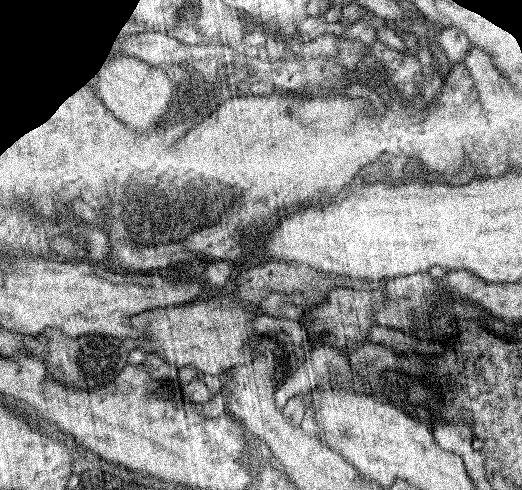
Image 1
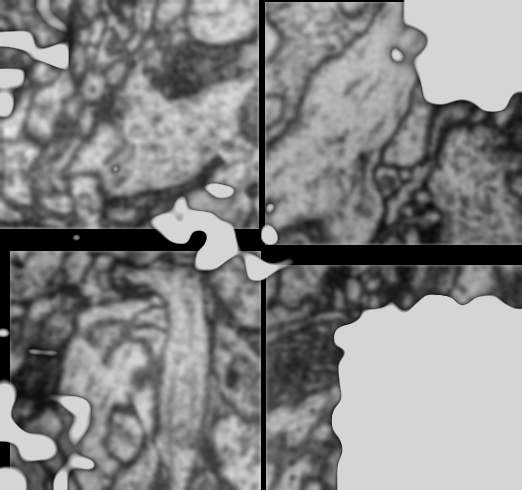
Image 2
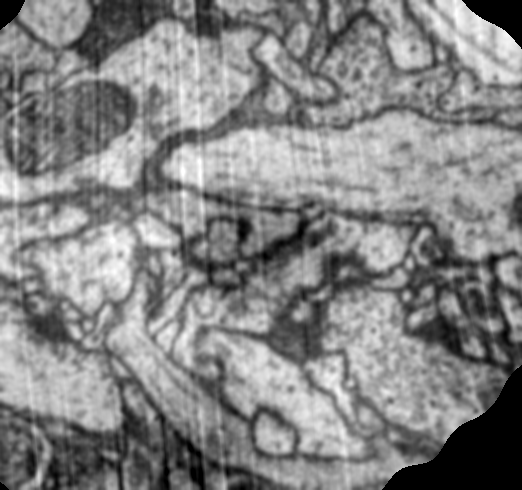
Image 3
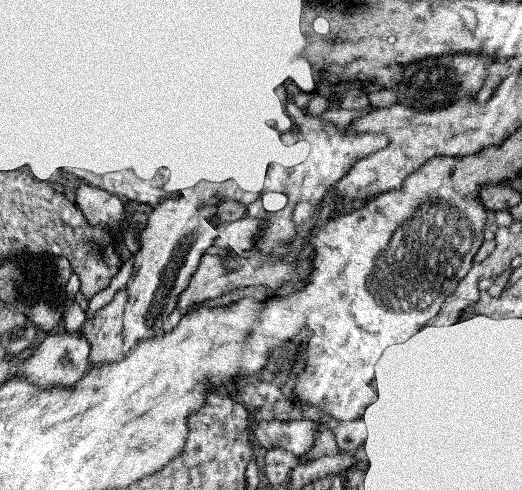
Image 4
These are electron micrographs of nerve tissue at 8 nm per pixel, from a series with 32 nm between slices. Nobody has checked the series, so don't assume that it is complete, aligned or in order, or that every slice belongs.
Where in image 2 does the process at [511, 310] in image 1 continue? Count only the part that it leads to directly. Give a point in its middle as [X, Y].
[410, 143]

